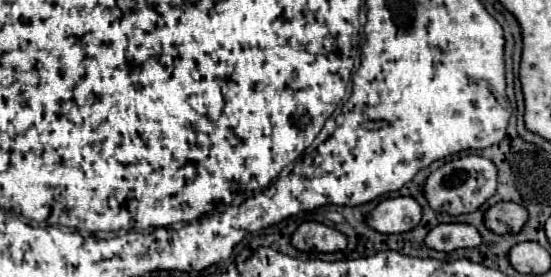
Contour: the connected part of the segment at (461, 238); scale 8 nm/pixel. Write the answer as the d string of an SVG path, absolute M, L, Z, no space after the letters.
M465 223L437 225L425 237L427 247L435 251L445 251L445 253L463 249L463 247L477 247L479 243L481 243L481 235L477 233L477 229Z

